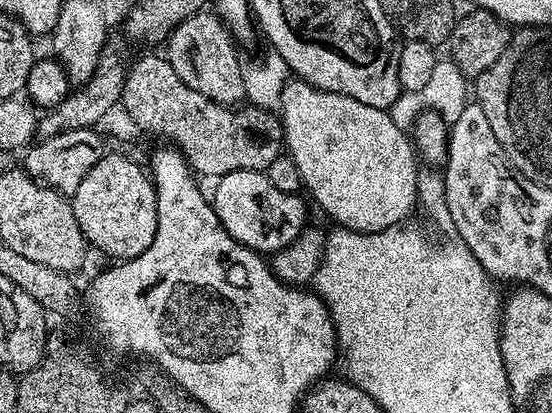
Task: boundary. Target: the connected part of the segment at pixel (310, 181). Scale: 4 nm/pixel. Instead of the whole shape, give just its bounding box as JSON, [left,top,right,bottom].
[280,77,420,231]

